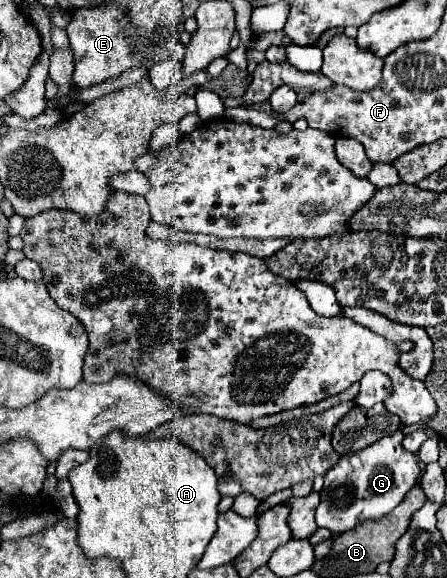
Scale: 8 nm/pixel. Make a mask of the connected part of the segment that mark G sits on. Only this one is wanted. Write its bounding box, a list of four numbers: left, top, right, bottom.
[316,428,422,535]

